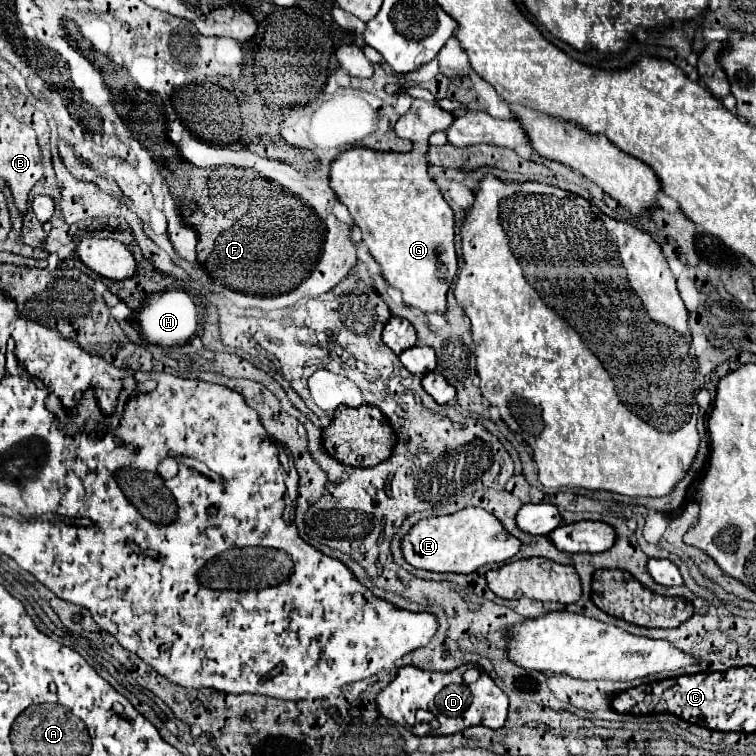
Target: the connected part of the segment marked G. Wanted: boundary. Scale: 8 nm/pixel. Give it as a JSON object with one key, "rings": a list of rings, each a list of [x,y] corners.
{"rings":[[[413,100],[407,114],[403,114],[394,126],[398,137],[413,143],[411,152],[373,152],[365,146],[351,146],[331,162],[329,170],[329,186],[349,208],[355,226],[359,226],[363,234],[363,242],[381,266],[383,278],[401,290],[405,304],[421,312],[437,314],[447,310],[447,290],[457,272],[453,246],[455,220],[453,210],[429,176],[426,159],[431,132],[449,128],[453,120],[455,116],[439,106]]]}

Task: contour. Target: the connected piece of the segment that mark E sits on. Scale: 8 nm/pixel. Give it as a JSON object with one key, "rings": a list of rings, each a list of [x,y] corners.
{"rings":[[[463,508],[449,516],[425,518],[417,522],[401,540],[403,556],[411,566],[457,574],[471,574],[485,564],[511,560],[521,550],[521,546],[523,542],[505,532],[503,524],[483,508]]]}

